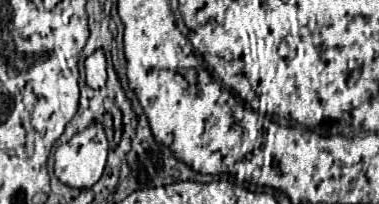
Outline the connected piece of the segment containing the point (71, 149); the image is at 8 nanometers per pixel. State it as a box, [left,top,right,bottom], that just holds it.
[54,124,108,188]

